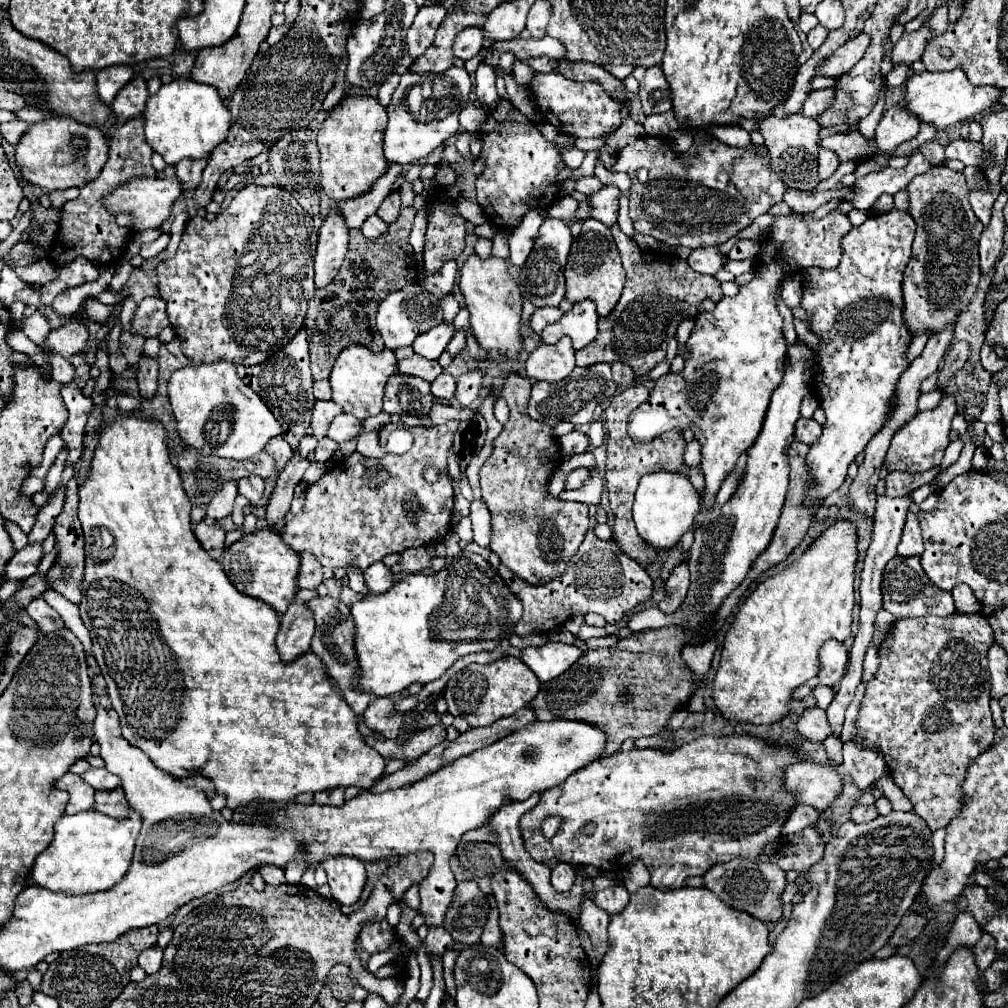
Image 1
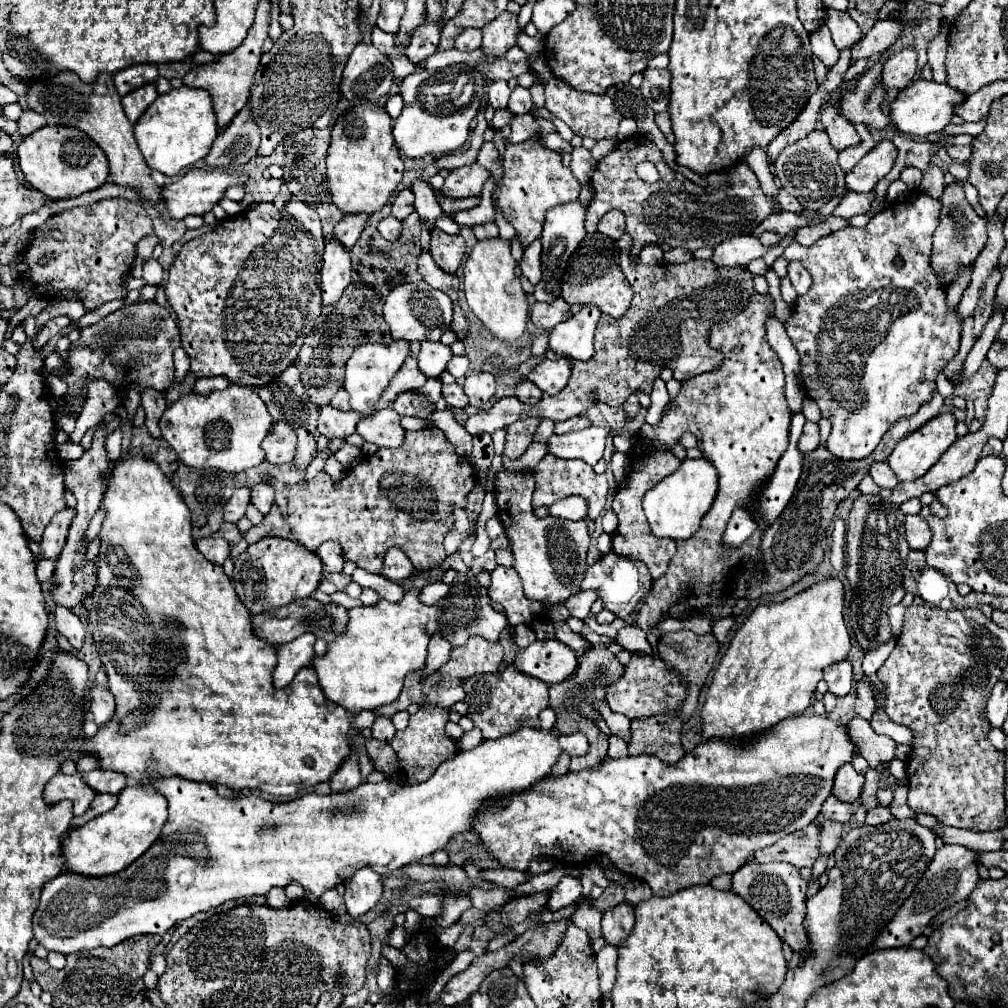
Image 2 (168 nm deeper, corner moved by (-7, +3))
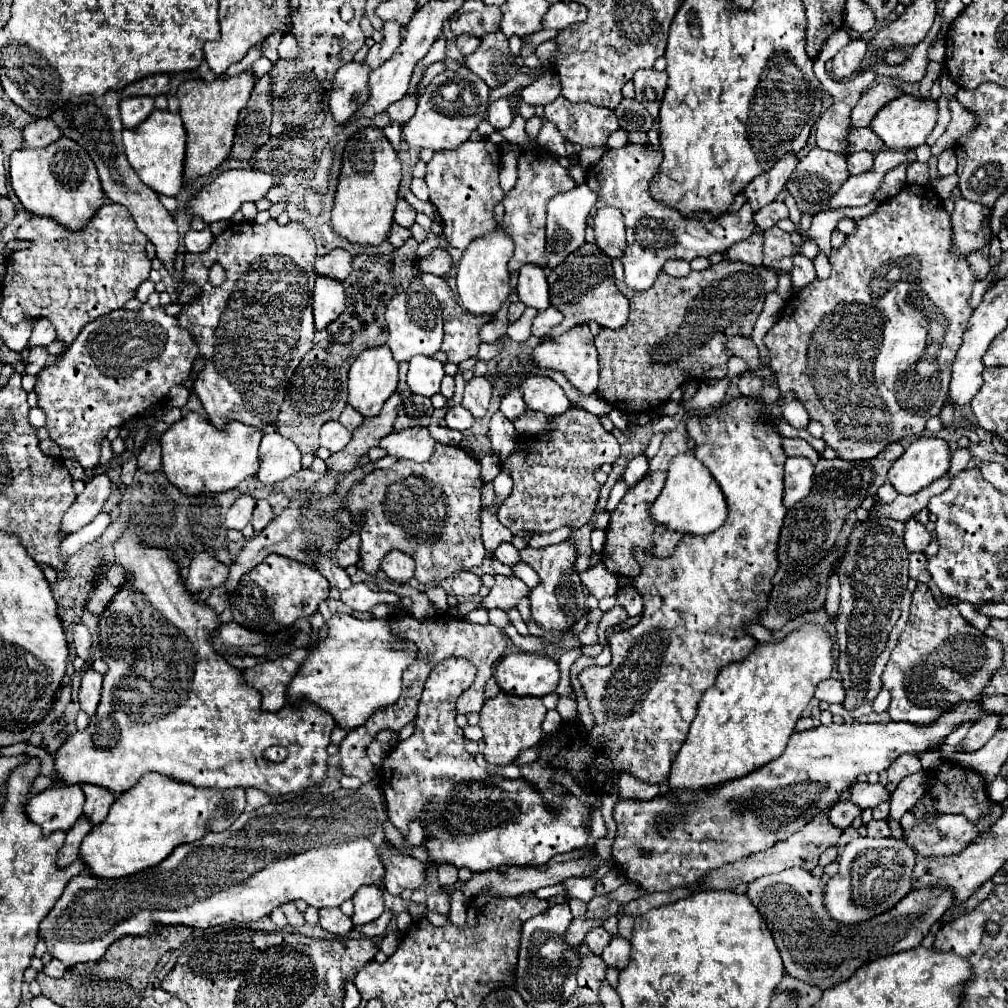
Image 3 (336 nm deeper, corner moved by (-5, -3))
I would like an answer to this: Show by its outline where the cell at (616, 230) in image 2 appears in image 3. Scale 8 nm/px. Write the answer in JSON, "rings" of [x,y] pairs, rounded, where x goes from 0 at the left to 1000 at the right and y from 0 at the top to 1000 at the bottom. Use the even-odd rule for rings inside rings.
{"rings":[[[595,206],[589,214],[589,232],[591,242],[605,256],[615,256],[621,246],[619,232],[619,214],[611,206]]]}

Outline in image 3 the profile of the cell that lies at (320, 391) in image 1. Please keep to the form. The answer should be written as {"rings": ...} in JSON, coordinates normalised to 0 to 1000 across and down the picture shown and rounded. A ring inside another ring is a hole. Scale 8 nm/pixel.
{"rings":[[[343,401],[343,407],[339,407],[339,411],[337,411],[337,415],[335,415],[335,419],[339,419],[345,427],[351,427],[353,423],[357,423],[359,421],[359,413],[355,413],[355,409],[351,409],[351,405],[347,405],[347,401]]]}

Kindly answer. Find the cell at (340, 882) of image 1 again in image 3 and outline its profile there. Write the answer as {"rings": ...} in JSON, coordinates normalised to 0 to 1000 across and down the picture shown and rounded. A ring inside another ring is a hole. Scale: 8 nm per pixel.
{"rings":[[[371,877],[355,881],[355,885],[349,889],[349,895],[351,895],[351,905],[349,905],[347,911],[349,911],[351,919],[365,917],[365,915],[373,913],[381,905],[379,883],[375,879],[371,879]]]}

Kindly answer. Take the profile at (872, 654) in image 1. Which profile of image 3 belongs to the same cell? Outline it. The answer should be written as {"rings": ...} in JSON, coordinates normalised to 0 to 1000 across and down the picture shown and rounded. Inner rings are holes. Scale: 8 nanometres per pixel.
{"rings":[[[917,764],[899,770],[889,780],[889,784],[885,786],[885,792],[883,792],[883,810],[885,812],[893,812],[897,806],[901,806],[901,802],[905,802],[916,790],[921,781],[920,776],[921,772],[919,772]]]}

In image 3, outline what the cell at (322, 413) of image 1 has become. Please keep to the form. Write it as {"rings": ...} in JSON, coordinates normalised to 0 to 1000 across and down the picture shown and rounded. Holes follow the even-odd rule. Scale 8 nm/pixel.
{"rings":[[[327,417],[317,425],[317,442],[325,444],[327,448],[339,446],[349,435],[349,429],[341,425],[335,417]]]}

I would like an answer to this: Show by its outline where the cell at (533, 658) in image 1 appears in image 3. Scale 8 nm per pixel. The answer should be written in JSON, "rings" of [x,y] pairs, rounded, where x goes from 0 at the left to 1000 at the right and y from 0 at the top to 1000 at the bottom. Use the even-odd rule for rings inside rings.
{"rings":[[[524,647],[500,651],[490,669],[500,687],[514,690],[542,690],[552,685],[556,675],[556,663],[550,653]]]}

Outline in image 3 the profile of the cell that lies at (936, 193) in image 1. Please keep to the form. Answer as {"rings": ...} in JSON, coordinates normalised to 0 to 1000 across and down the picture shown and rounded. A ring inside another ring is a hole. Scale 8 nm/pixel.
{"rings":[[[956,196],[948,198],[944,216],[944,242],[942,252],[944,254],[960,254],[968,248],[972,248],[978,242],[978,236],[972,228],[974,214],[982,214],[978,206],[974,206],[968,200],[960,200]]]}

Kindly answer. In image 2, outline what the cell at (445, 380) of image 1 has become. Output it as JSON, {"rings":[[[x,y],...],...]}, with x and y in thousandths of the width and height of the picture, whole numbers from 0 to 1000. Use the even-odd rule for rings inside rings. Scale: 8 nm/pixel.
{"rings":[[[440,381],[438,383],[438,393],[440,393],[440,397],[444,399],[444,403],[448,403],[448,405],[462,405],[464,403],[464,393],[460,391],[460,387],[458,387],[458,383],[456,381]]]}

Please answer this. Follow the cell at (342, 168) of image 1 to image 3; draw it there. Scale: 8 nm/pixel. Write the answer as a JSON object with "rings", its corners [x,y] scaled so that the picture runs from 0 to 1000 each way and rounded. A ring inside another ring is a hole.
{"rings":[[[373,125],[357,127],[339,151],[339,169],[333,185],[329,224],[331,228],[355,242],[377,242],[389,224],[389,212],[395,200],[397,185],[397,159],[389,143],[383,139],[381,131]]]}

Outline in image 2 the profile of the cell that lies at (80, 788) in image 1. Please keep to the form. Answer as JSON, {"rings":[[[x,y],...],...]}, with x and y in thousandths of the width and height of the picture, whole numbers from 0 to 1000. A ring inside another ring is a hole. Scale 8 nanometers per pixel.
{"rings":[[[56,768],[44,782],[44,796],[46,798],[58,798],[62,794],[69,794],[73,798],[73,810],[79,810],[81,806],[87,804],[91,792],[95,786],[81,774],[79,768],[65,770],[65,768]]]}

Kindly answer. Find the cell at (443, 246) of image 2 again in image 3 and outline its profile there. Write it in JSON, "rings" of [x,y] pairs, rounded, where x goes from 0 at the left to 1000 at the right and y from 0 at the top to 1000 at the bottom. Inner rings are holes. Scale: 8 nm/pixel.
{"rings":[[[431,246],[425,254],[417,258],[419,270],[427,270],[433,274],[442,274],[448,268],[448,254],[440,246]]]}

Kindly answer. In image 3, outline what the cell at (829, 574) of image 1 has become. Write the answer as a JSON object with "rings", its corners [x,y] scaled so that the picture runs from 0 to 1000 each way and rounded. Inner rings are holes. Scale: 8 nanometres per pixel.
{"rings":[[[796,619],[776,635],[754,637],[738,655],[718,661],[710,679],[698,687],[683,732],[667,756],[665,782],[708,782],[772,752],[812,677],[827,665],[825,639],[817,621]]]}

